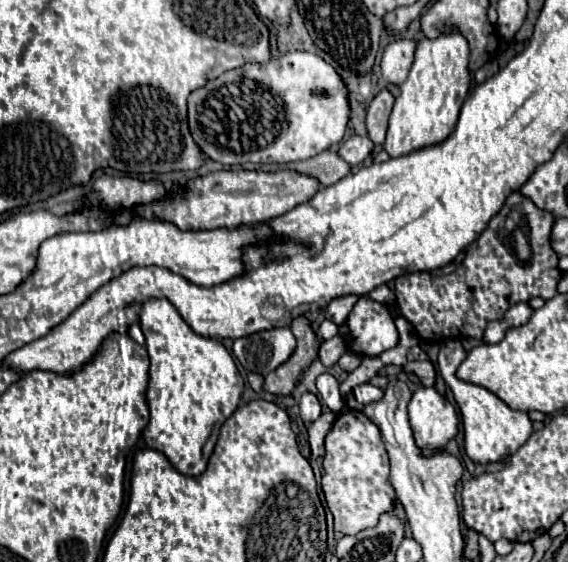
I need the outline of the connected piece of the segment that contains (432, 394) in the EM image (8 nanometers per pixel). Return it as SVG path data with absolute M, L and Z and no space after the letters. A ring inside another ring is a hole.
M422 386L412 394L408 414L414 438L426 454L430 454L434 446L444 448L446 442L458 432L458 416L454 406L440 396L434 386Z

